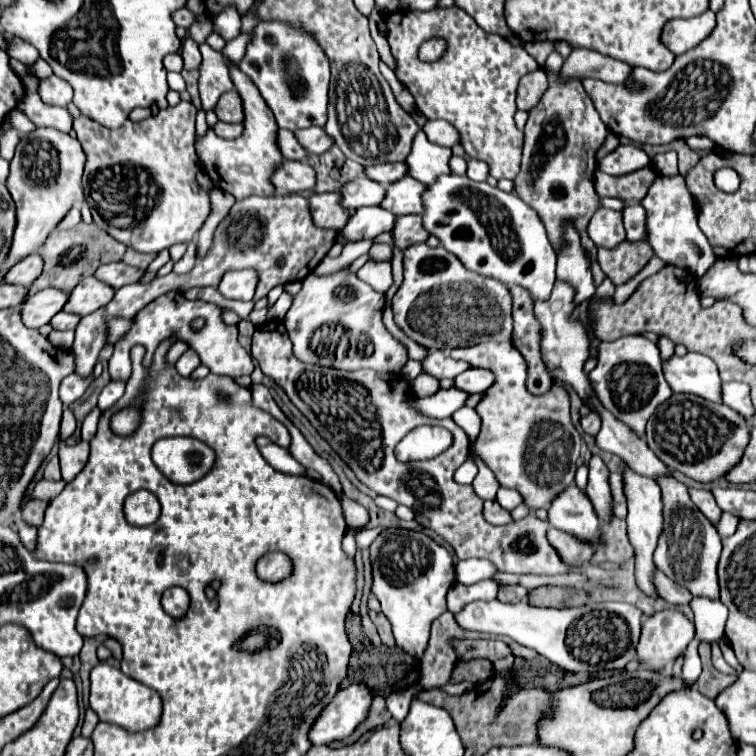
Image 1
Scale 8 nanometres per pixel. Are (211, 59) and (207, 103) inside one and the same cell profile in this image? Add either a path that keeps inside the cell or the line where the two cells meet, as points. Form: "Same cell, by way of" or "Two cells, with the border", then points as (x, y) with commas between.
Same cell, by way of (204, 81)

